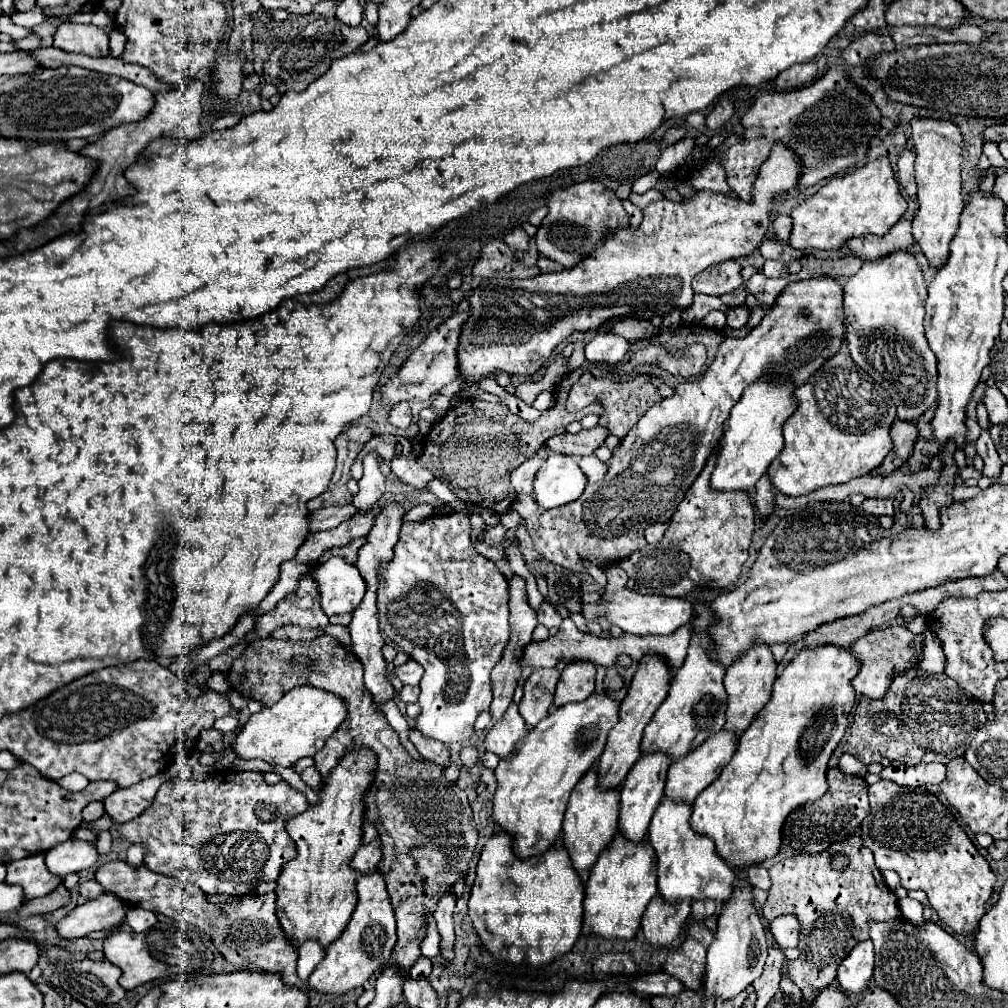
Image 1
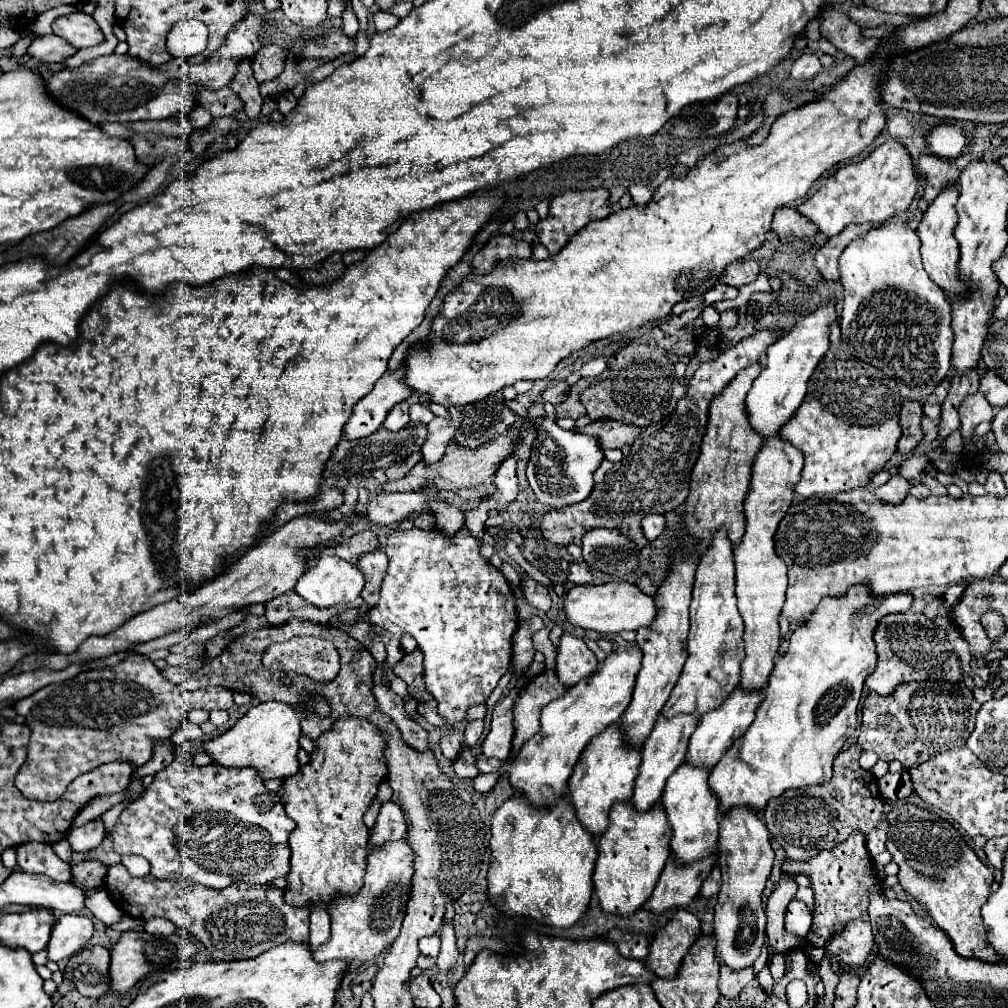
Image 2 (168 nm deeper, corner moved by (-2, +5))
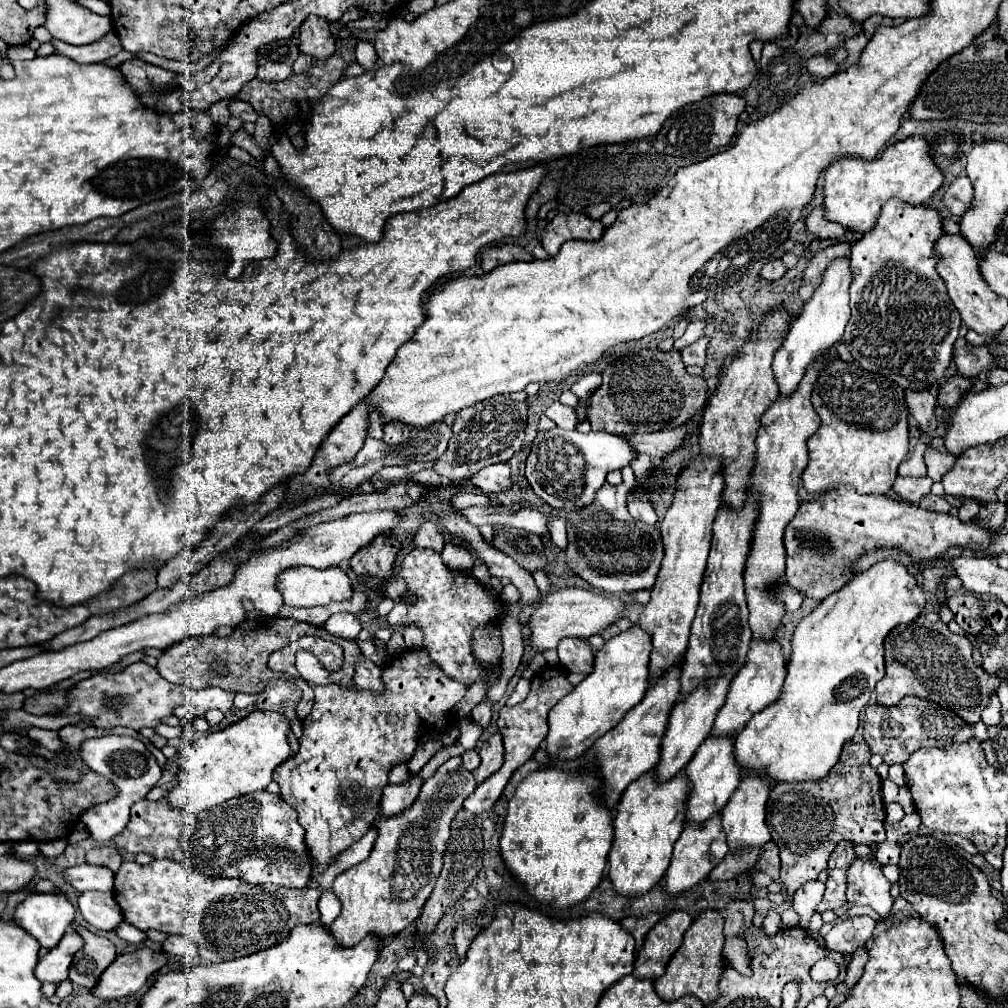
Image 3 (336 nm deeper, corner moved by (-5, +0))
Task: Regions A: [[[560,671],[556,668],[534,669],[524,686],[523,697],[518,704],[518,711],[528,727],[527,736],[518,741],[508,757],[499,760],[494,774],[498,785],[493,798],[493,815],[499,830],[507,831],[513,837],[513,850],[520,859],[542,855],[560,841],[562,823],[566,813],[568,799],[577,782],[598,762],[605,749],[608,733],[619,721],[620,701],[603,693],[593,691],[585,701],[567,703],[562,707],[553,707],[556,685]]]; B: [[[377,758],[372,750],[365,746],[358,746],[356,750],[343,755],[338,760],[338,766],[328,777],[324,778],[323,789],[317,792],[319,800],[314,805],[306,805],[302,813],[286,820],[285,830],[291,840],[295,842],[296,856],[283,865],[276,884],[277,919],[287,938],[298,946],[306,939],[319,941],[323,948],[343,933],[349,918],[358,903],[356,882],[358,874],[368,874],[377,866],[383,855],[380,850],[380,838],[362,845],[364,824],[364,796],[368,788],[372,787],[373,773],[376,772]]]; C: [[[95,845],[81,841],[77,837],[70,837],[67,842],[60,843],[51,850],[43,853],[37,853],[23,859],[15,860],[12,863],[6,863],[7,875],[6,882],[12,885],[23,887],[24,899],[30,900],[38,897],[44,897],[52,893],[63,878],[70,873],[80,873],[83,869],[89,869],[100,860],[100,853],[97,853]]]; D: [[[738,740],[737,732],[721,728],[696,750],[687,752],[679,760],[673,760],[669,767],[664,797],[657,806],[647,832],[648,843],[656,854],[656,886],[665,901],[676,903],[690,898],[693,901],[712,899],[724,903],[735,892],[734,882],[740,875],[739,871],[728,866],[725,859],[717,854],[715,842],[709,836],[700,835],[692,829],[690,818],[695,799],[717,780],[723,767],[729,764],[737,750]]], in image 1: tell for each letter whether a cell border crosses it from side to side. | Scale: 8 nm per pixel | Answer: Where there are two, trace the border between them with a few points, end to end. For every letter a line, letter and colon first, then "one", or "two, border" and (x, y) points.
A: two, border (553, 707), (538, 723), (528, 730)
B: two, border (361, 844), (350, 861), (350, 866), (357, 874)
C: two, border (44, 853), (43, 861), (46, 864), (46, 868), (52, 874), (62, 878)
D: two, border (664, 796), (682, 799), (691, 804)

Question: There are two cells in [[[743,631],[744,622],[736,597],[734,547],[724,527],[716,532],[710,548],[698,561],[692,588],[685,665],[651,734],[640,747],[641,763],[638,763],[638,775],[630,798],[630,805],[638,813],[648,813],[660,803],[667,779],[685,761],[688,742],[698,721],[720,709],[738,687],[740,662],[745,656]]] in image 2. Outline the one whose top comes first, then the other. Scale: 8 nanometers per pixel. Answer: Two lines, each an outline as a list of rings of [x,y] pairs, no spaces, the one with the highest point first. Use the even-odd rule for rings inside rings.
[[[724,527],[716,532],[710,548],[698,561],[690,604],[688,655],[675,687],[661,709],[662,717],[690,715],[700,721],[728,701],[738,687],[740,662],[745,656],[743,631],[744,622],[736,597],[734,547]]]
[[[661,715],[657,717],[651,734],[640,747],[641,763],[638,763],[638,775],[634,779],[632,798],[630,798],[630,805],[633,805],[638,813],[648,813],[653,806],[660,803],[667,779],[685,761],[688,742],[691,734],[697,728],[697,723],[697,718],[690,717],[690,715],[673,718],[665,718]]]

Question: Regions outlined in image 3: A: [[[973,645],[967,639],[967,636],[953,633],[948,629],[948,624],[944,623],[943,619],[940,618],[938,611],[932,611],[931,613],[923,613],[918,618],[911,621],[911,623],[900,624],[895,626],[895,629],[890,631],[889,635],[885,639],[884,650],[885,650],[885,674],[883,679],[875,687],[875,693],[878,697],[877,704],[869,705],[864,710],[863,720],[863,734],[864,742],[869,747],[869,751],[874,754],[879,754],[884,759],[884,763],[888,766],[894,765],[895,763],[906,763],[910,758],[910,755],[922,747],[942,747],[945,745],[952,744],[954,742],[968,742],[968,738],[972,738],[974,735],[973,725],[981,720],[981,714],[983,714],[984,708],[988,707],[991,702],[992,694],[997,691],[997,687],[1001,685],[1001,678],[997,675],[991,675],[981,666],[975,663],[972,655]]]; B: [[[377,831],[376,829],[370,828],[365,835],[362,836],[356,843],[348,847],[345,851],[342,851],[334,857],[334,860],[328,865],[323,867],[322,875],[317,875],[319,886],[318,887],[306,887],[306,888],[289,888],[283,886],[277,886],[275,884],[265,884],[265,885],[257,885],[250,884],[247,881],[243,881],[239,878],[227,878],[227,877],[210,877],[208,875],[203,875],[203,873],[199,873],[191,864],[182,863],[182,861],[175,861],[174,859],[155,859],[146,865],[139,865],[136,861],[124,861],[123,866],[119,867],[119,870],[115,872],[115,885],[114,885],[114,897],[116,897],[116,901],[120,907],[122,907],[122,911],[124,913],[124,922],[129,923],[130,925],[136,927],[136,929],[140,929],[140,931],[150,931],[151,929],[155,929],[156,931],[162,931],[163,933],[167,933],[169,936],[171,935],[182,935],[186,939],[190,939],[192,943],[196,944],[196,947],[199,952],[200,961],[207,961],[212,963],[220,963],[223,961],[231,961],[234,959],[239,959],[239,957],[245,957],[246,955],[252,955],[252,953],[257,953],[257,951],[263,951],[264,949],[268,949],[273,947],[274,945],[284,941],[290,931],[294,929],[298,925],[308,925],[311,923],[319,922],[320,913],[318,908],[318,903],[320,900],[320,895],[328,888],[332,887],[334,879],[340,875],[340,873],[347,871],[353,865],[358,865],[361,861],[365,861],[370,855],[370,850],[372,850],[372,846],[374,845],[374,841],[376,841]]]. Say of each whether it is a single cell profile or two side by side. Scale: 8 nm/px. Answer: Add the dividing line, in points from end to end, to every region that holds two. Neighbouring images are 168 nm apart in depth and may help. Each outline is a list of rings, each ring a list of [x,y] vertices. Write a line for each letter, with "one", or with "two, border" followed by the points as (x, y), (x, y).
A: two, border (877, 704), (892, 706), (906, 695), (919, 696), (950, 710), (963, 722), (972, 726)
B: one

